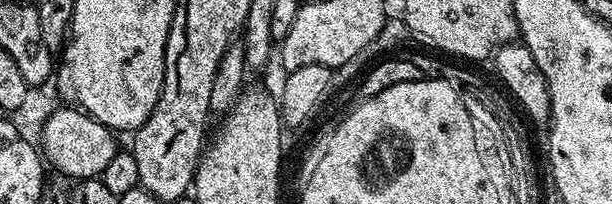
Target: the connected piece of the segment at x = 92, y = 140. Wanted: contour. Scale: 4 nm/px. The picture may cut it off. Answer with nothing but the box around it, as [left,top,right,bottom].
[40,106,120,181]

